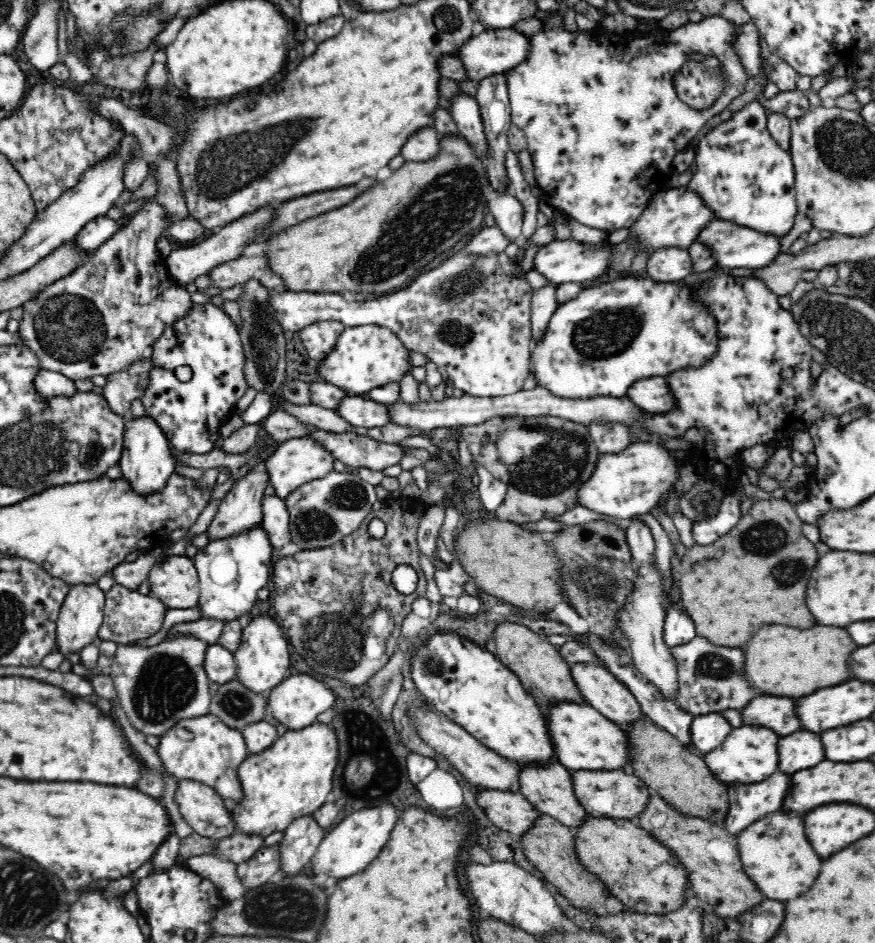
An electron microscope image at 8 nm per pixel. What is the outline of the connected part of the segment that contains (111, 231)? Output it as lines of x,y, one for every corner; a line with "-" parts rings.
106,215
98,216
90,220
75,237
80,251
94,252
102,244
106,243
114,234
121,229
121,223
108,218

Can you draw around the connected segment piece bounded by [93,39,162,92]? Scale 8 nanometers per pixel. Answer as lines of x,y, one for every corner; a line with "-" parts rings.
154,39
144,50
102,59
95,68
94,82
97,78
97,82
104,86
120,88
128,92
140,90
145,83
146,73
154,62
152,56
162,48
157,42
158,40

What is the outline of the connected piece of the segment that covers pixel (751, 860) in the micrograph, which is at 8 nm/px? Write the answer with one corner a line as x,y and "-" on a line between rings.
772,812
760,822
750,823
735,837
744,872
770,900
786,902
802,896
804,892
808,892
808,888
820,874
822,858
814,852
806,838
802,816
794,812

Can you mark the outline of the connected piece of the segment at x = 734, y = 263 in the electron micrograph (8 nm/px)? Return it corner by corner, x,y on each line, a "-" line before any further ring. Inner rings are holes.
715,218
711,224
708,224
697,237
697,242
704,244
714,252
717,265
720,267
762,269
774,263
774,260
780,256
780,247
783,238
773,236
772,234
763,234
756,230
740,227
732,222

